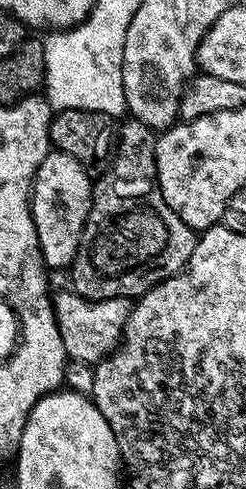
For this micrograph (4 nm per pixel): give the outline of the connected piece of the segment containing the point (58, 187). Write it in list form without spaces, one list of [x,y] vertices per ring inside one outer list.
[[[50,150],[47,158],[43,158],[43,162],[33,179],[31,207],[33,209],[35,230],[37,231],[37,246],[41,250],[42,260],[45,261],[50,269],[68,269],[72,265],[74,258],[77,257],[77,247],[81,241],[81,235],[91,210],[93,186],[94,181],[91,179],[90,173],[82,164],[75,162],[75,158],[71,158],[71,154],[63,154],[56,150]]]

